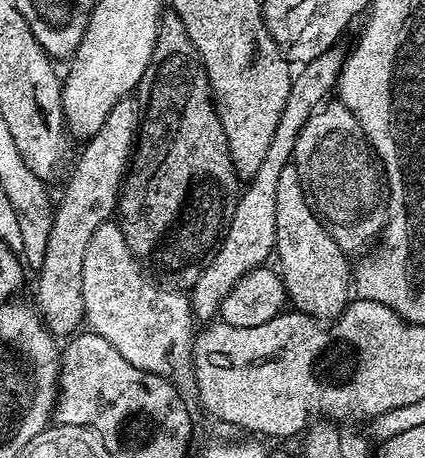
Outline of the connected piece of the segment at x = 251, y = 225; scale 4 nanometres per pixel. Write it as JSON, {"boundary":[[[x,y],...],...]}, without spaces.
{"boundary":[[[334,47],[304,64],[291,80],[290,95],[286,99],[281,120],[269,145],[265,161],[261,163],[257,173],[248,180],[244,191],[235,204],[234,215],[228,223],[211,263],[202,271],[191,288],[189,295],[194,316],[198,319],[212,320],[217,314],[222,299],[228,294],[242,276],[256,267],[262,266],[267,257],[276,250],[276,217],[275,194],[277,180],[285,165],[292,162],[297,137],[312,113],[322,106],[328,95],[338,86],[338,79],[343,70],[344,52]]]}

